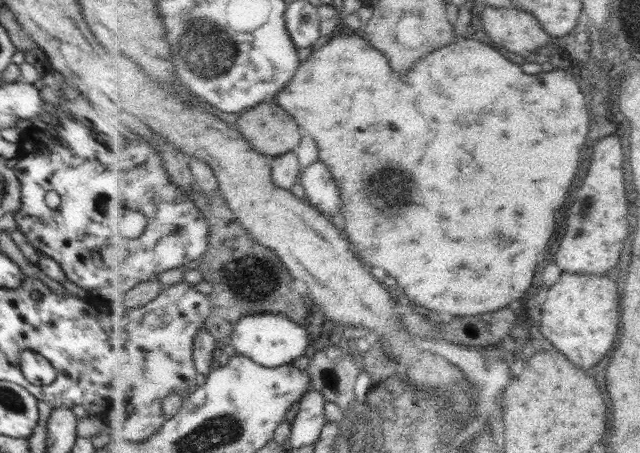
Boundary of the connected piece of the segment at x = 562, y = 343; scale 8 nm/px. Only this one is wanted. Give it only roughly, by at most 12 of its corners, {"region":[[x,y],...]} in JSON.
{"region":[[562,273],[542,331],[594,367],[618,335],[618,289]]}

